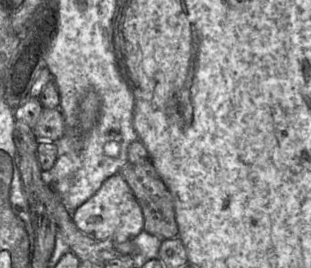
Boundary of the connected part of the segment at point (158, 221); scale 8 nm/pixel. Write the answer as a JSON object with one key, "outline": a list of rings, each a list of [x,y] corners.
{"outline":[[[151,160],[138,164],[127,162],[118,174],[127,182],[142,209],[144,216],[143,230],[161,240],[177,238],[178,225],[174,200]]]}

